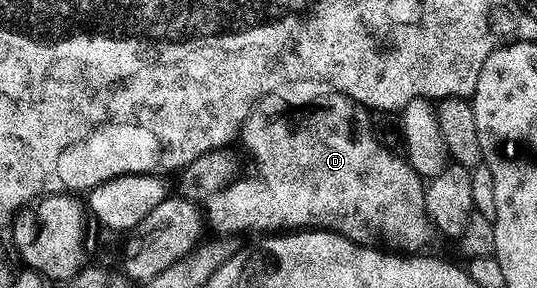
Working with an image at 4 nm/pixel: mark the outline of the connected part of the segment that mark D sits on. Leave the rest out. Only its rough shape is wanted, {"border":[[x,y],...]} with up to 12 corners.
{"border":[[326,92],[262,99],[217,235],[328,231],[417,255],[425,185]]}

